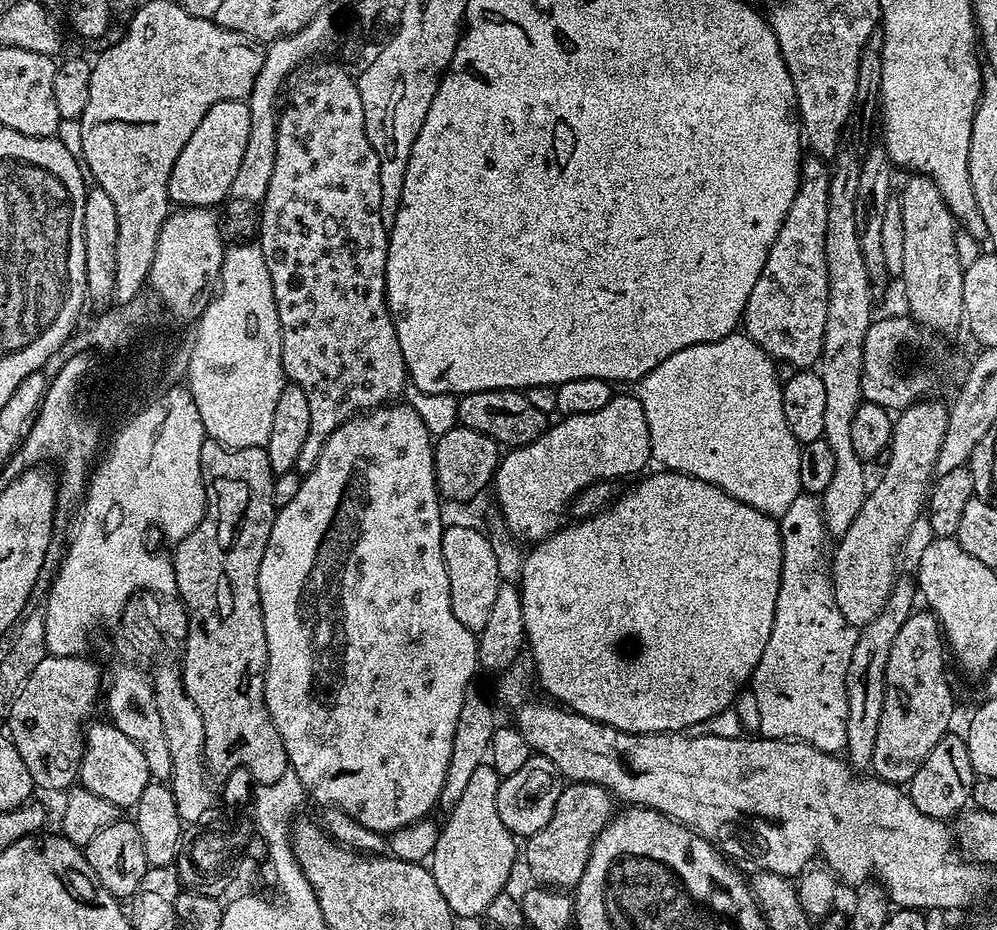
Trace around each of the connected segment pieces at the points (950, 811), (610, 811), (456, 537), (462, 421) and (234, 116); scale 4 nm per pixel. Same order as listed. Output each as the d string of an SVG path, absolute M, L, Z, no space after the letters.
M950 730L942 738L938 738L934 750L926 754L926 762L918 766L918 774L914 774L914 778L908 781L906 791L914 802L914 806L922 810L922 814L935 820L948 822L951 821L950 818L955 812L963 813L969 807L972 787L975 786L977 779L977 774L970 762L967 739L961 733L959 736L956 730Z
M569 783L558 798L558 806L554 806L554 814L550 814L550 822L538 830L538 834L527 837L522 848L522 860L528 863L528 872L537 885L557 890L574 890L586 870L586 862L590 858L590 850L594 846L596 836L602 834L608 821L614 815L614 797L601 784Z
M449 523L442 534L442 558L446 562L446 578L450 578L450 610L466 630L479 634L486 626L494 598L502 583L493 547L479 527Z
M514 388L466 392L457 399L456 405L459 427L478 430L478 434L486 434L486 438L508 450L534 442L534 438L550 427L549 413L538 410L538 406L533 406L523 391Z
M223 100L210 110L206 110L206 118L198 122L198 130L190 134L190 142L182 146L182 154L174 162L174 170L170 170L168 179L168 198L173 205L186 208L211 208L220 206L232 191L232 183L238 174L238 166L242 166L242 154L246 154L246 142L250 138L250 110L244 100Z

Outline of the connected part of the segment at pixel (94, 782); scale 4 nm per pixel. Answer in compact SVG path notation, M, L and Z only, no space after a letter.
M110 722L87 725L84 737L84 757L80 760L79 783L90 794L116 804L117 807L128 810L142 798L142 790L150 783L146 758L142 758L142 750L122 734Z

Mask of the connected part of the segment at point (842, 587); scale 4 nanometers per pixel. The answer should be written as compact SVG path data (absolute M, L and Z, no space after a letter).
M940 398L919 400L903 409L892 426L892 443L888 445L890 462L879 473L880 481L862 502L858 518L850 522L850 530L836 541L836 553L830 556L834 602L842 610L842 618L857 630L865 628L882 610L890 590L895 586L896 559L905 547L914 520L922 516L934 480L938 450L946 436L949 405Z

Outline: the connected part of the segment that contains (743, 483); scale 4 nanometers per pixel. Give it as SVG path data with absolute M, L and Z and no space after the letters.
M740 330L731 332L718 342L686 346L686 350L678 350L678 354L670 354L670 358L666 358L666 362L658 362L658 366L654 366L654 370L650 370L650 374L646 374L638 381L642 414L646 414L646 426L650 430L652 460L660 463L657 465L661 469L669 472L681 472L687 476L698 478L702 482L710 482L726 494L738 498L738 502L746 502L746 506L754 506L754 510L762 510L767 516L779 518L786 510L790 510L790 502L794 502L794 498L798 498L802 494L798 478L798 458L802 446L794 438L790 426L786 426L786 414L782 414L782 394L780 393L782 376L776 373L776 368L778 368L777 361L768 356L766 350L762 350L762 346L758 346Z

